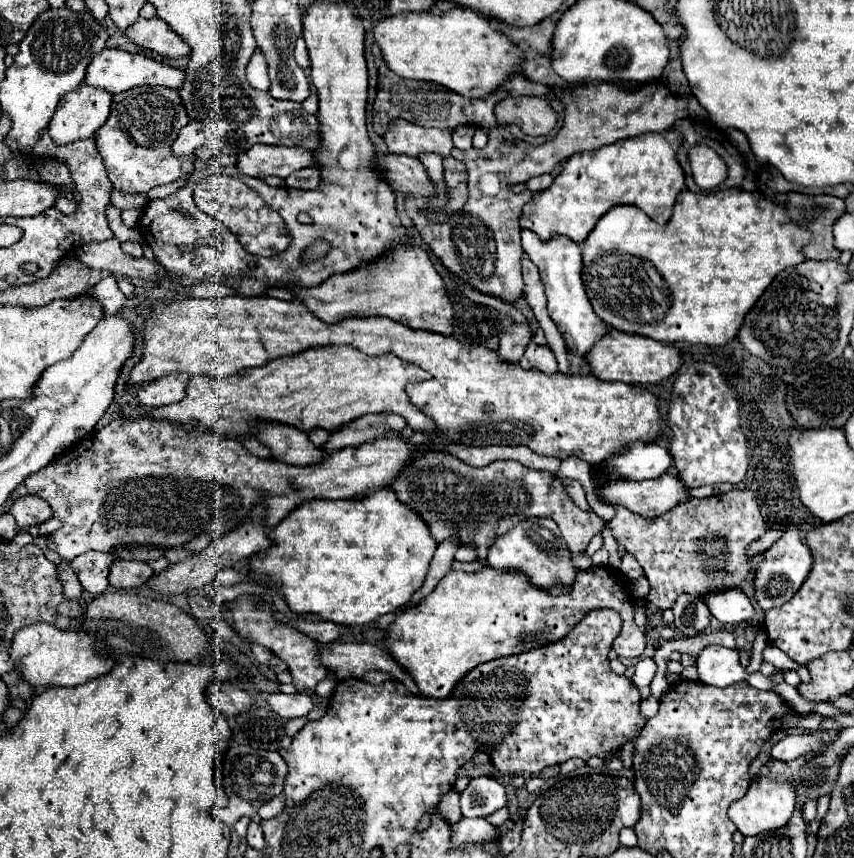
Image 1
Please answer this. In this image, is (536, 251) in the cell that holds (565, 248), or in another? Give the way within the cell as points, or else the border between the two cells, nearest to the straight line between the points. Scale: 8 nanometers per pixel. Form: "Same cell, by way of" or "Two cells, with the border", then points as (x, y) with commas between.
Same cell, by way of (551, 251)

